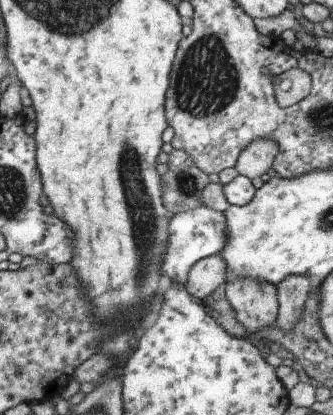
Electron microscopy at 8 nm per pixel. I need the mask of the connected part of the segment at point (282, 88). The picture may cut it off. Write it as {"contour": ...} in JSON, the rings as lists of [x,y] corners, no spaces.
{"contour":[[[293,68],[274,81],[274,96],[282,107],[301,101],[310,91],[310,75],[302,69]]]}

